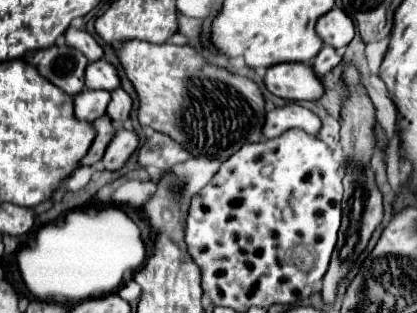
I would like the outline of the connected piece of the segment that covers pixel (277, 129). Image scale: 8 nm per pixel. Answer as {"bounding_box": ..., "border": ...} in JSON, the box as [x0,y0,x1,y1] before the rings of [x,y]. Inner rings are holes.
{"bounding_box":[264,103,322,139],"border":[[[290,103],[286,107],[276,107],[266,115],[266,125],[264,125],[264,137],[272,139],[282,135],[284,131],[300,127],[310,135],[318,135],[322,123],[318,115],[314,115],[310,109],[300,107],[296,103]]]}

